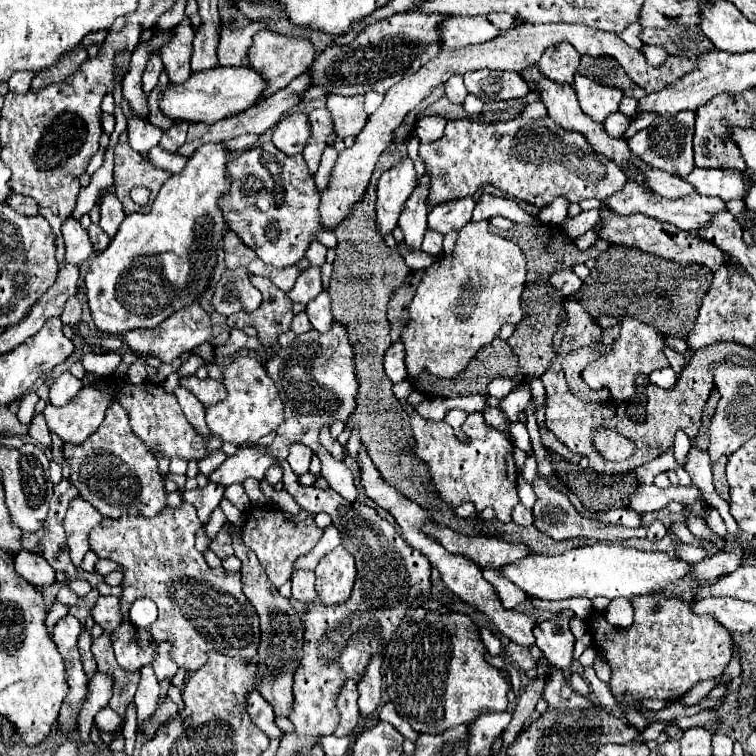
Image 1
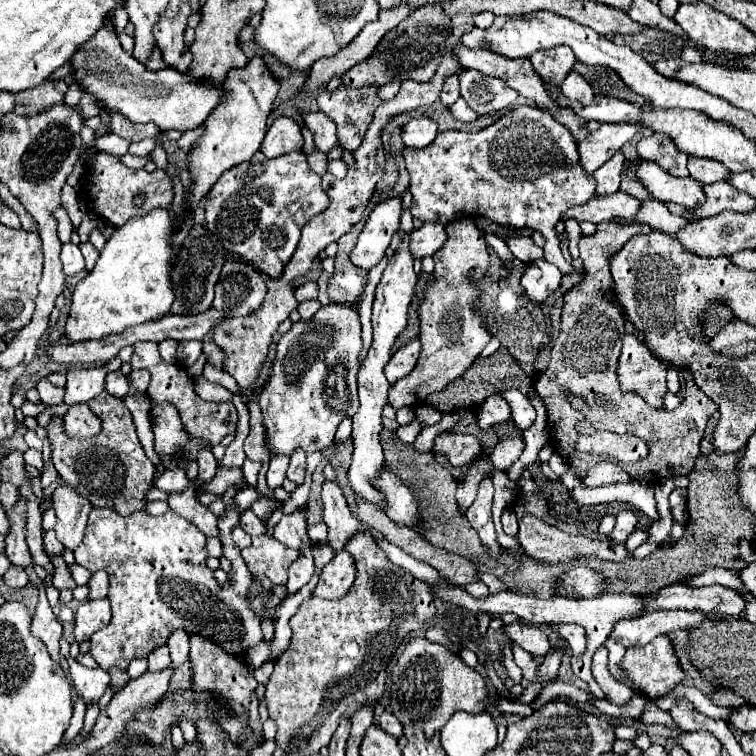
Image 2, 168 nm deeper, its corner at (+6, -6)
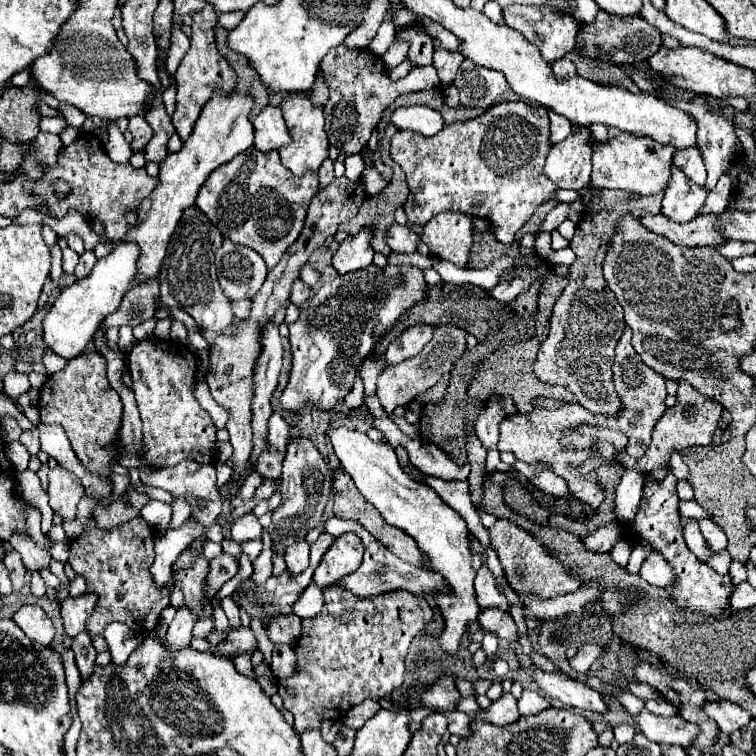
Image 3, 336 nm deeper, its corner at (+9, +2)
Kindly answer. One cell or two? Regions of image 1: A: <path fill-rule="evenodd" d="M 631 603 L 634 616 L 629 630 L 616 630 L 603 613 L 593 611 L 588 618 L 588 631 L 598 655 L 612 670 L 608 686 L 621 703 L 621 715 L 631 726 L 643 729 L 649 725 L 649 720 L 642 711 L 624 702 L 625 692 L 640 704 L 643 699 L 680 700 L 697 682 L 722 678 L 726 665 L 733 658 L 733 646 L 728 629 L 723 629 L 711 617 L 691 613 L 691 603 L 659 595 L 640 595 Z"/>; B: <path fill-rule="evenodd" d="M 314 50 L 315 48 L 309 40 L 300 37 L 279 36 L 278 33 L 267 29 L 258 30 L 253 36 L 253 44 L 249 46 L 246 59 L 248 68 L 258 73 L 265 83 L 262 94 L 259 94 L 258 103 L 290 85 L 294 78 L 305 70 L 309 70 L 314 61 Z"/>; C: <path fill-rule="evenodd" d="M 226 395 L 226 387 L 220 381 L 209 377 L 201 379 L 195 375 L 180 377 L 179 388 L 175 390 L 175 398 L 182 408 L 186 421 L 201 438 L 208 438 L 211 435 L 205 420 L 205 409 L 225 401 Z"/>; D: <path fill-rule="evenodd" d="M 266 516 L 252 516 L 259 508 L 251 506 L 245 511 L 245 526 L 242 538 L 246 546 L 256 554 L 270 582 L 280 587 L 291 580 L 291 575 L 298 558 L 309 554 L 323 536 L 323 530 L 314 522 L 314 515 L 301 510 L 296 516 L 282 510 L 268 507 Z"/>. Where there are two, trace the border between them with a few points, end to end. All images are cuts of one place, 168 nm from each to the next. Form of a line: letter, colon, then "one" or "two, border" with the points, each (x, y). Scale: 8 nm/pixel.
A: one
B: one
C: two, border (179, 387), (187, 389), (204, 409)
D: one

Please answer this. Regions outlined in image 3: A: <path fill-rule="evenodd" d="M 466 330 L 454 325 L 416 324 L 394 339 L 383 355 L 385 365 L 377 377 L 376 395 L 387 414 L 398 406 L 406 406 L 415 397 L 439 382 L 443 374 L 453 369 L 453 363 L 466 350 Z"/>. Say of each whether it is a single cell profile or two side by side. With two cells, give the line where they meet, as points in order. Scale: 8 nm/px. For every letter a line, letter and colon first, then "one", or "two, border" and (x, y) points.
A: two, border (436, 325), (432, 337), (415, 355), (398, 363), (385, 363)

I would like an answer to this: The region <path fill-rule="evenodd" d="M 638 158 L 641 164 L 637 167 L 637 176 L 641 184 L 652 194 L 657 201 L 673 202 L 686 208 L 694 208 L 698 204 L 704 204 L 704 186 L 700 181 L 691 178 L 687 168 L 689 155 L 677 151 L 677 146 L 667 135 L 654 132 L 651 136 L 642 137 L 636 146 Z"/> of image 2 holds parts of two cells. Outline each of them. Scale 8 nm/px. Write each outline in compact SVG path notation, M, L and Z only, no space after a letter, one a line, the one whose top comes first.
M654 132L651 136L642 137L636 150L640 161L656 161L660 168L672 176L689 176L689 155L677 151L677 146L667 135Z
M641 161L637 167L641 184L657 201L673 202L686 208L704 204L704 186L700 181L688 177L672 176L656 161Z

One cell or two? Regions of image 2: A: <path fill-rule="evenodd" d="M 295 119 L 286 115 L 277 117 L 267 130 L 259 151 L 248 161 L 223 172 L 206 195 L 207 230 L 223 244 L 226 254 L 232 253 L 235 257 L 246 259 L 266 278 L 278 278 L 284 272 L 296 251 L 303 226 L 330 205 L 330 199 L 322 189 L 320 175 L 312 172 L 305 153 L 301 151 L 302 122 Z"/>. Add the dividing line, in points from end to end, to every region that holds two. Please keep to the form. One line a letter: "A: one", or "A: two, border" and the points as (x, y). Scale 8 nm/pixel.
A: two, border (259, 151), (269, 158), (291, 151), (300, 151)

